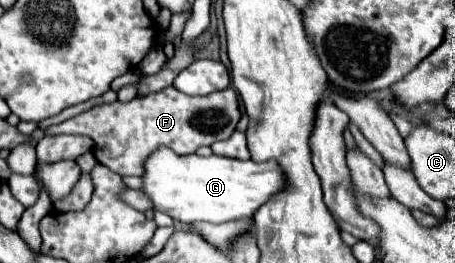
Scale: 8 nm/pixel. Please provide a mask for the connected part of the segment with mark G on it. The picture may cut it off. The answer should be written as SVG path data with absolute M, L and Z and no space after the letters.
M157 148L153 156L147 156L147 162L143 162L143 188L141 192L151 200L153 210L163 212L179 222L213 222L221 224L227 220L243 220L251 218L253 212L265 204L275 192L283 188L283 172L275 162L253 162L253 160L235 160L235 158L223 158L223 156L179 156L171 152L171 148Z

